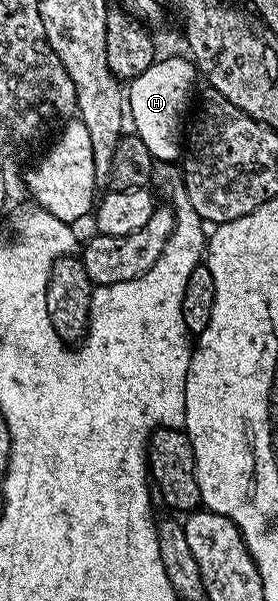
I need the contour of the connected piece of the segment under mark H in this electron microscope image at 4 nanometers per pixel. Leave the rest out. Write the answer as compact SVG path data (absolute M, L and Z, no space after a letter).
M186 56L167 57L156 60L149 71L141 71L141 75L129 82L125 93L125 105L129 110L129 121L135 124L134 136L149 147L151 156L156 162L178 162L181 157L181 142L185 137L185 121L187 104L191 101L191 92L195 89L197 70Z

